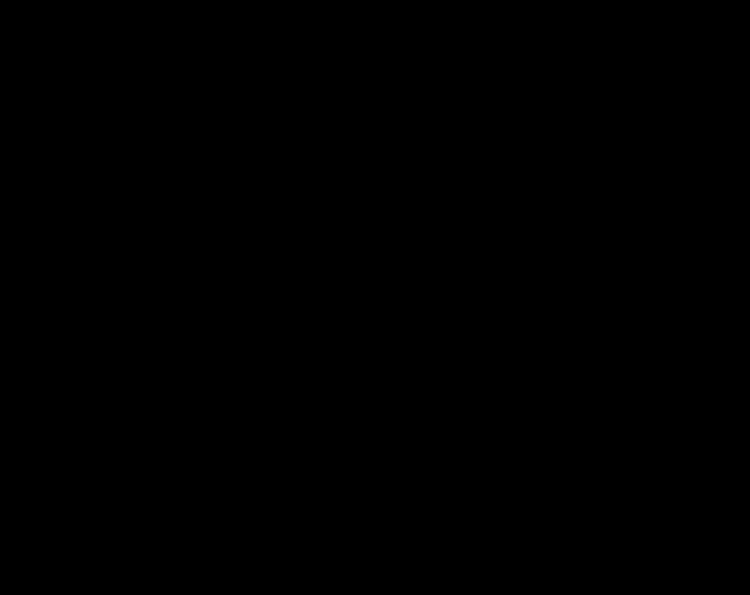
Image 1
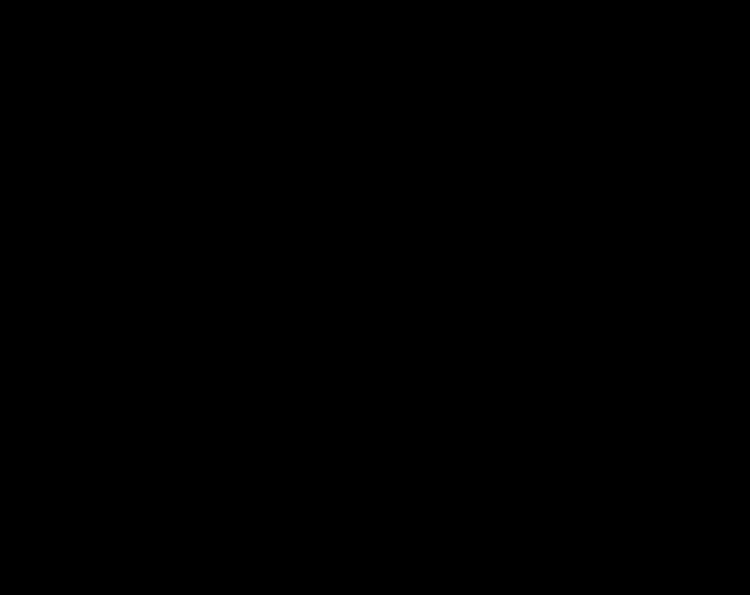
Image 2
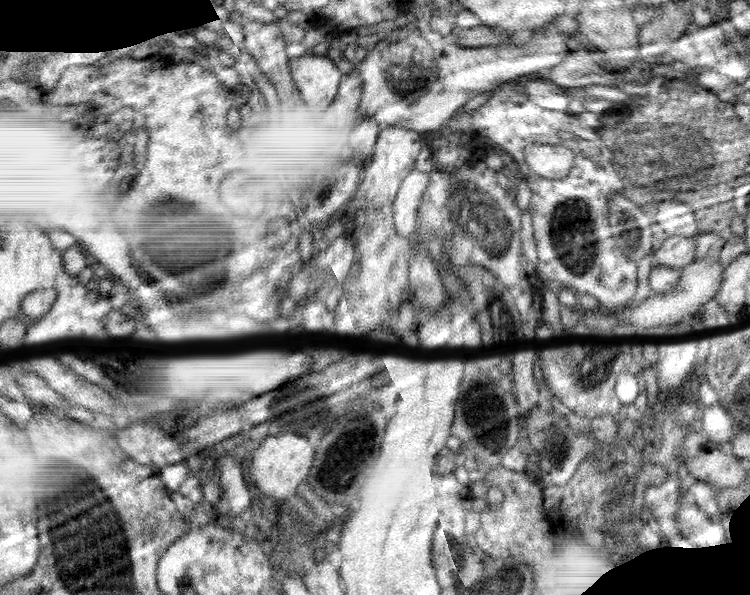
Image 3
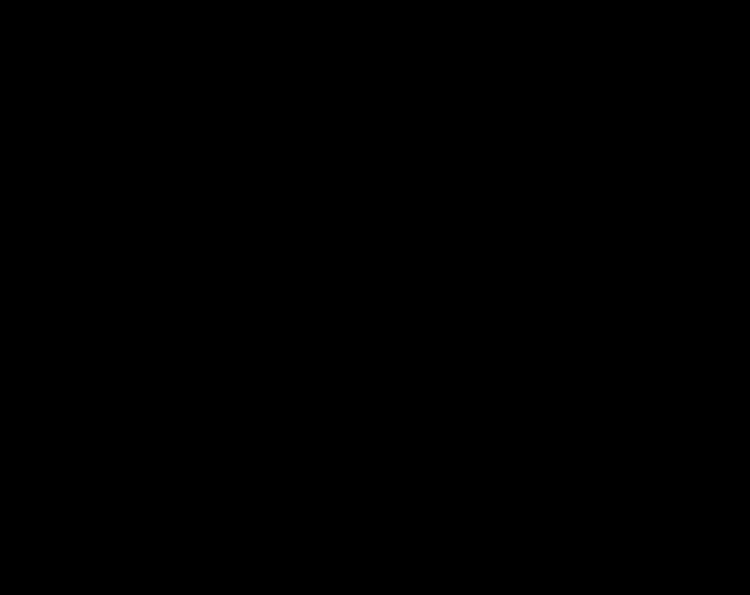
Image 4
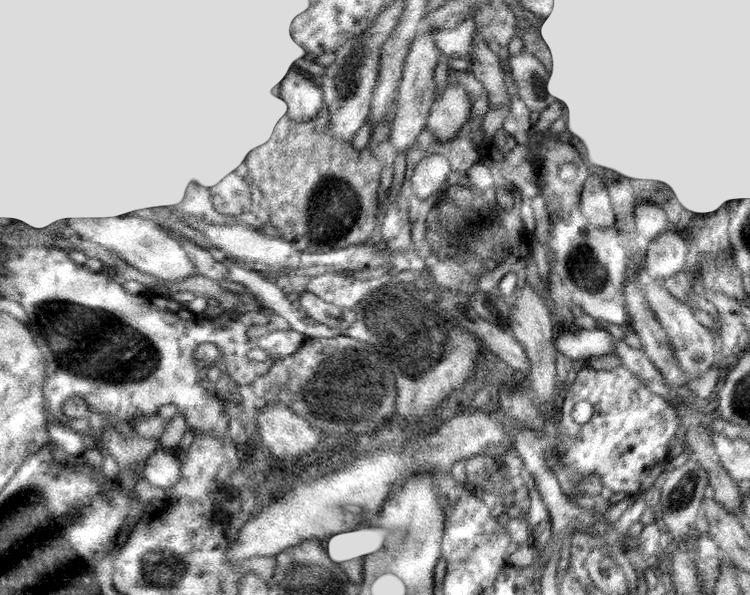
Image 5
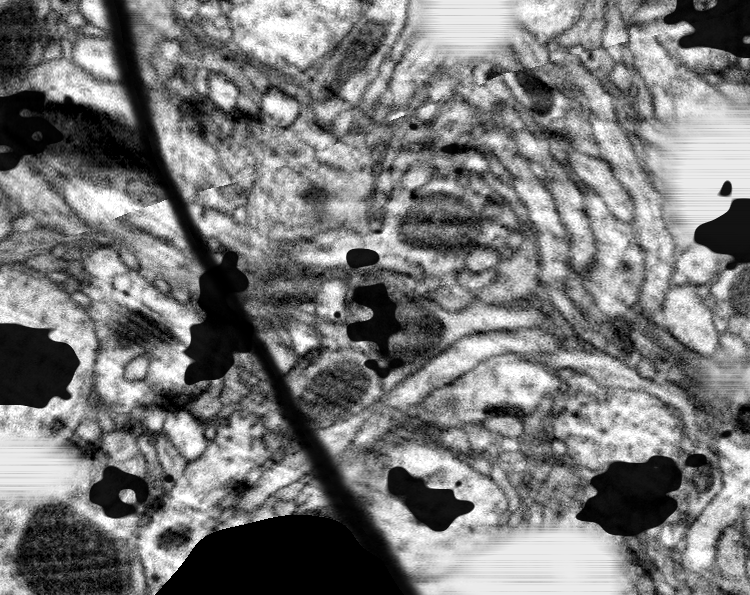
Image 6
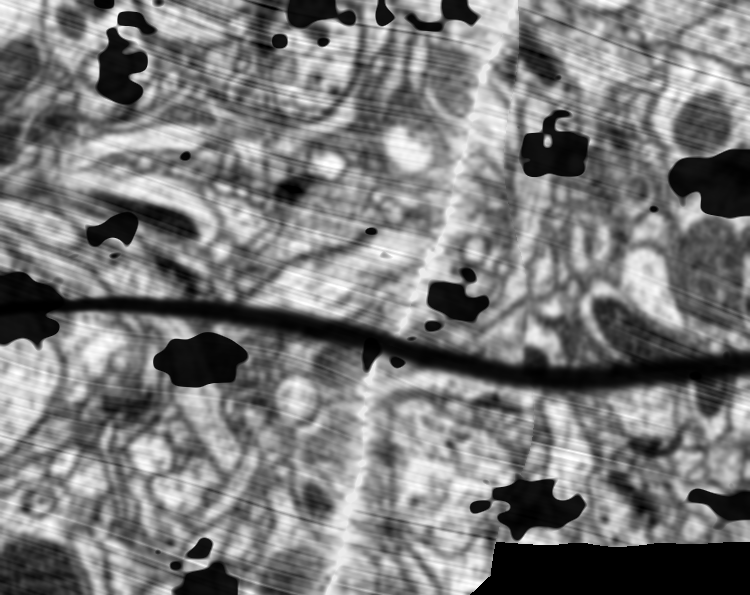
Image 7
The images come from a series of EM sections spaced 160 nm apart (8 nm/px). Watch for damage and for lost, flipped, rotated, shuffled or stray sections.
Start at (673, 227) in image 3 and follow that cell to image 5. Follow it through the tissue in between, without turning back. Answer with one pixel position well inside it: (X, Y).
(649, 220)

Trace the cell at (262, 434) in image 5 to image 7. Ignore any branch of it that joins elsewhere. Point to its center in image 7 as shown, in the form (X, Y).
(295, 397)

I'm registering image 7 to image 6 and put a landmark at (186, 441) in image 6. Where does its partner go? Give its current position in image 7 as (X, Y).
(150, 456)

